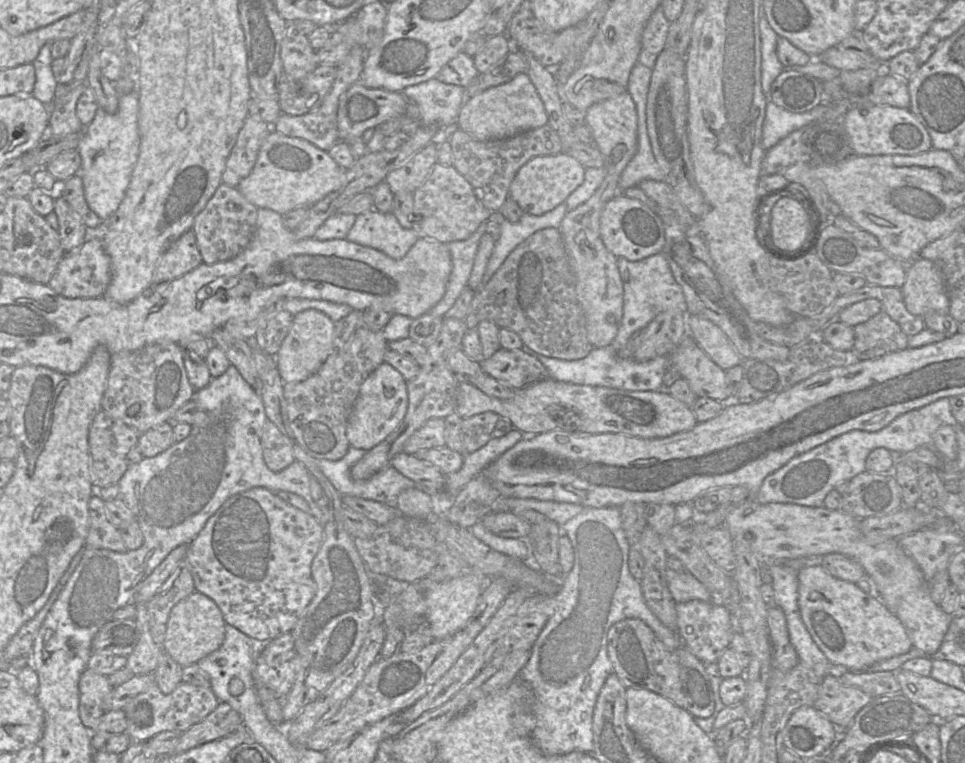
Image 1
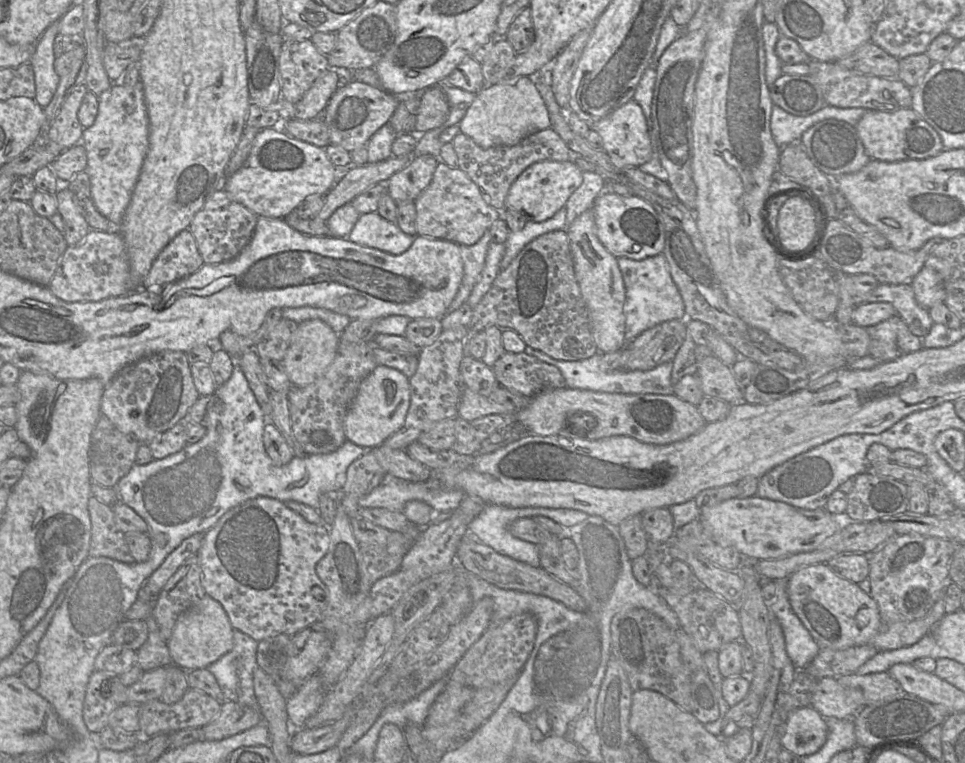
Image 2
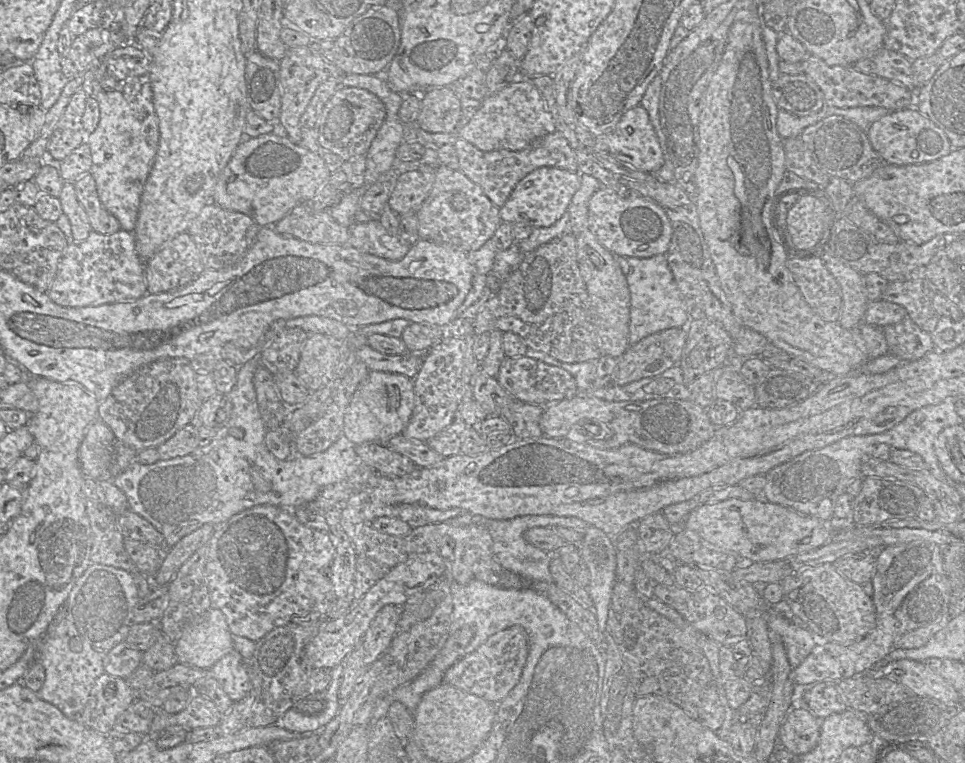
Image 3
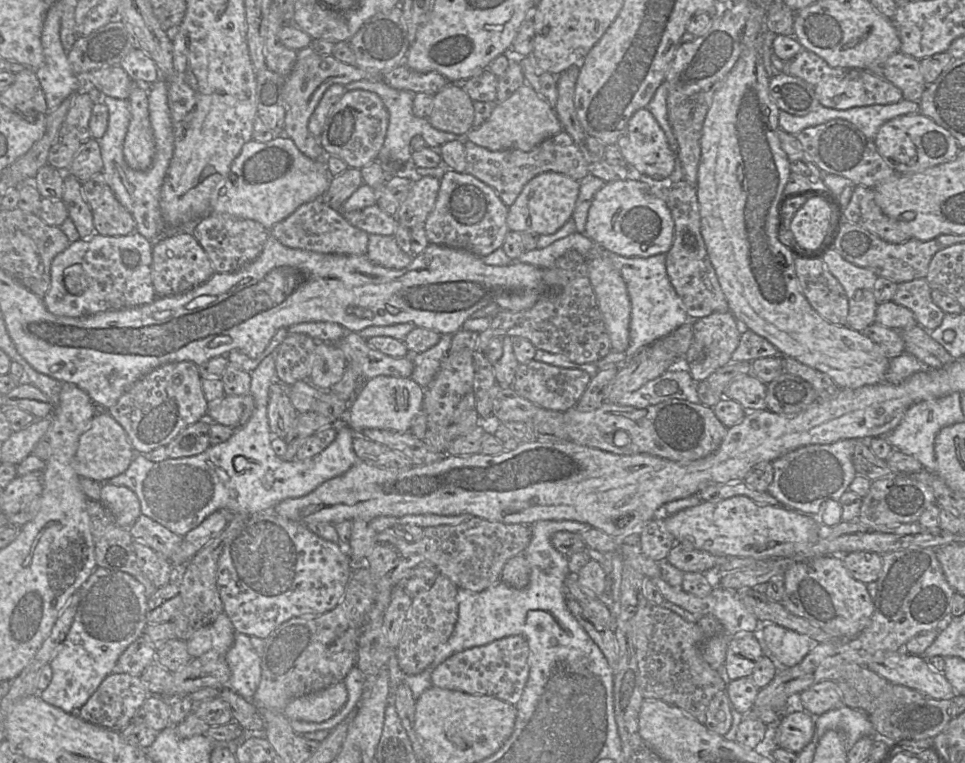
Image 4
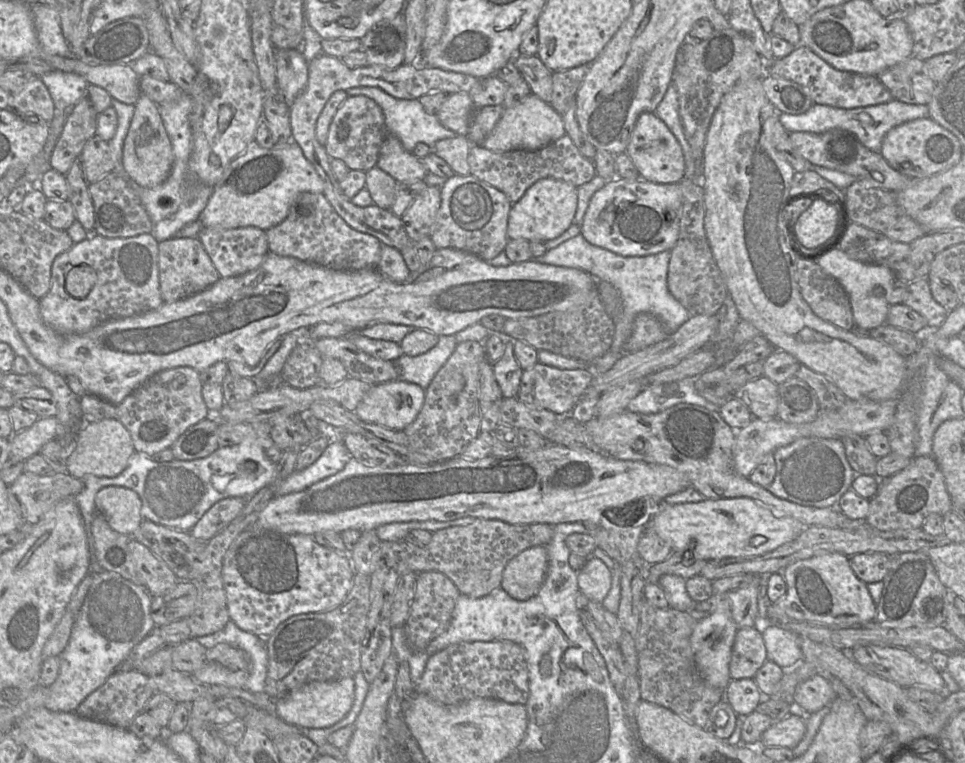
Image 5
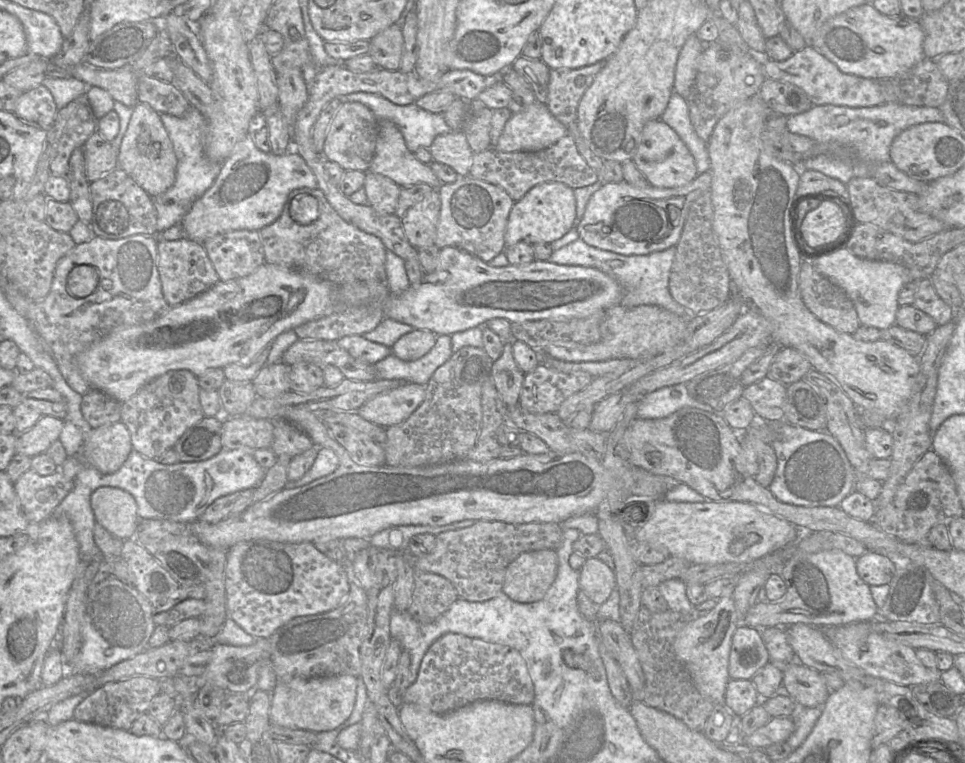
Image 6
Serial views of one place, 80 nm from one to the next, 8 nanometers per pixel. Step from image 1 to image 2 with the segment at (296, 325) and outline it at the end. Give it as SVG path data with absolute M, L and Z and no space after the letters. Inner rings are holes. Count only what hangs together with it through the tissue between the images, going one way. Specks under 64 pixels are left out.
M311 319L300 323L281 361L292 386L306 386L315 382L333 362L338 344L339 335L322 320Z

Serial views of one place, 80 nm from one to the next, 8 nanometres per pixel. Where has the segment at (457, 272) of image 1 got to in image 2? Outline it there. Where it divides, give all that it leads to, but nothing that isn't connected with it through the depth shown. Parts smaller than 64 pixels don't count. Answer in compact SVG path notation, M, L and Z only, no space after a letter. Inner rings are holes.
M487 230L475 244L471 246L459 245L464 274L459 290L449 306L448 313L458 309L468 300L484 267L487 250L491 241L490 232Z

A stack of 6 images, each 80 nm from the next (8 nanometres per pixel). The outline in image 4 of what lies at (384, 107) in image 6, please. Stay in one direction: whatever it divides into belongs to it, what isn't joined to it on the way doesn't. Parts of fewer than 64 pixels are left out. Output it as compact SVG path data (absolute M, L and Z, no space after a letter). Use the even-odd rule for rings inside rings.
M369 80L354 81L344 87L346 91L360 89L377 94L387 109L389 114L388 127L377 161L382 165L388 176L394 175L396 170L405 163L411 163L412 149L410 143L414 136L421 136L430 148L439 148L442 144L449 141L465 140L465 136L438 130L430 124L427 118L415 116L413 113L413 98L415 94L410 91L397 90L384 82L372 82Z

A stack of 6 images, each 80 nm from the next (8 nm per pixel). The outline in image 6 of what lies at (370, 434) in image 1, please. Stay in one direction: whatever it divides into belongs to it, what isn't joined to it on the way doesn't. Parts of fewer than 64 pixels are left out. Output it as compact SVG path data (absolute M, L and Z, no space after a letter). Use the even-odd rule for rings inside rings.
M403 383L396 389L378 394L365 402L357 413L384 428L404 422L421 405L426 385Z

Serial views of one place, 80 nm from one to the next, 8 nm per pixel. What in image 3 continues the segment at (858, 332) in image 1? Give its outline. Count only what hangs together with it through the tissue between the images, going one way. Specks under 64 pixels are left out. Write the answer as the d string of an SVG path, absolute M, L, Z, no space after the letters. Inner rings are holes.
M909 317L885 326L882 332L888 345L888 354L902 362L915 361L935 350L931 333L921 330Z

